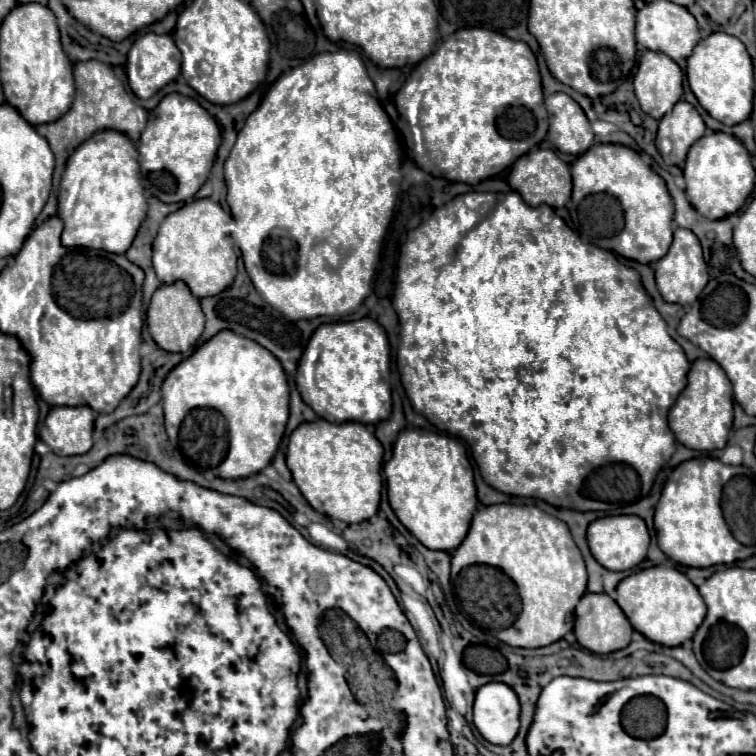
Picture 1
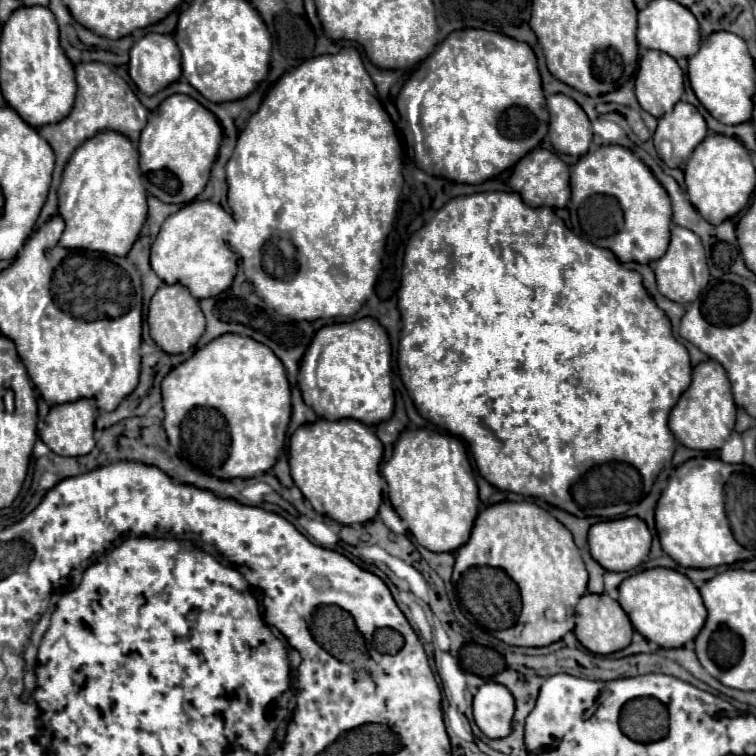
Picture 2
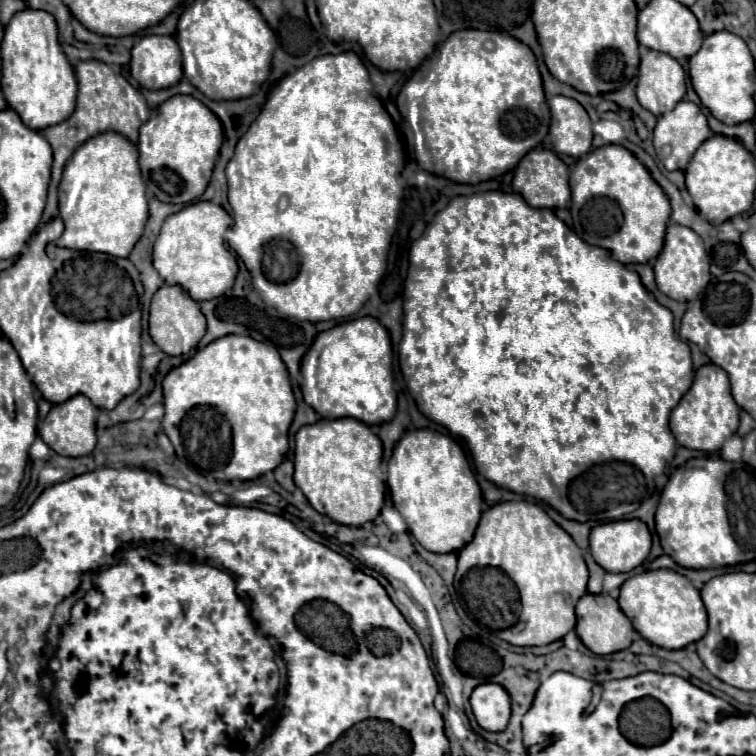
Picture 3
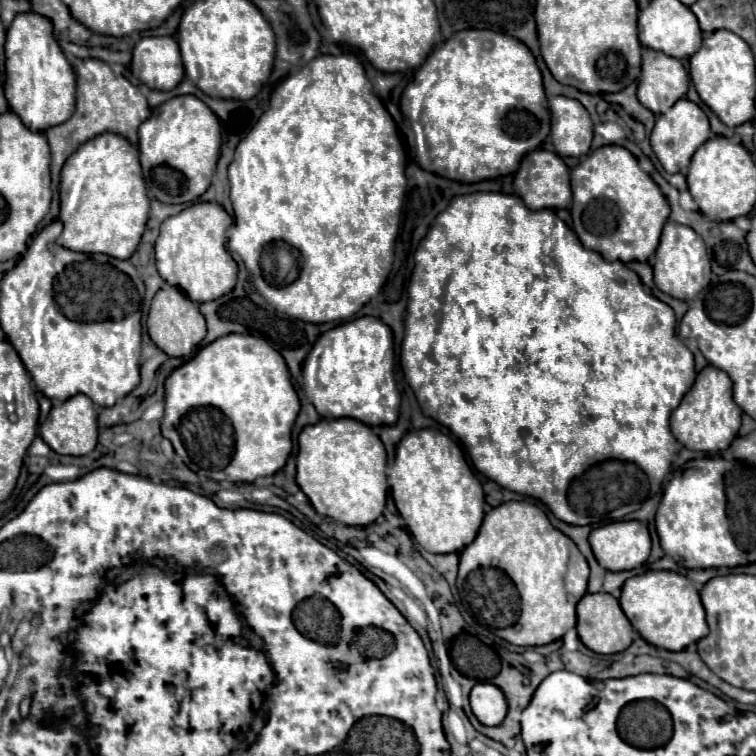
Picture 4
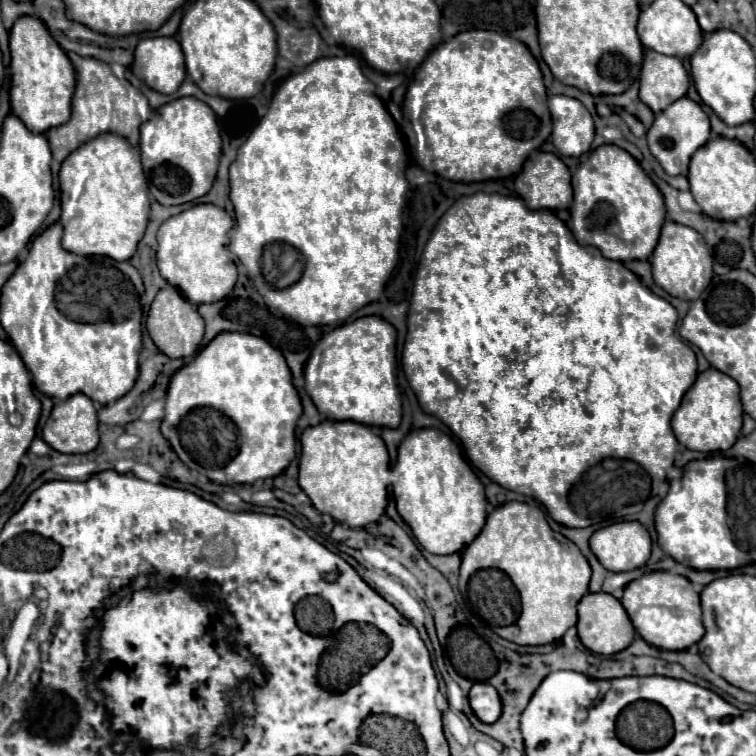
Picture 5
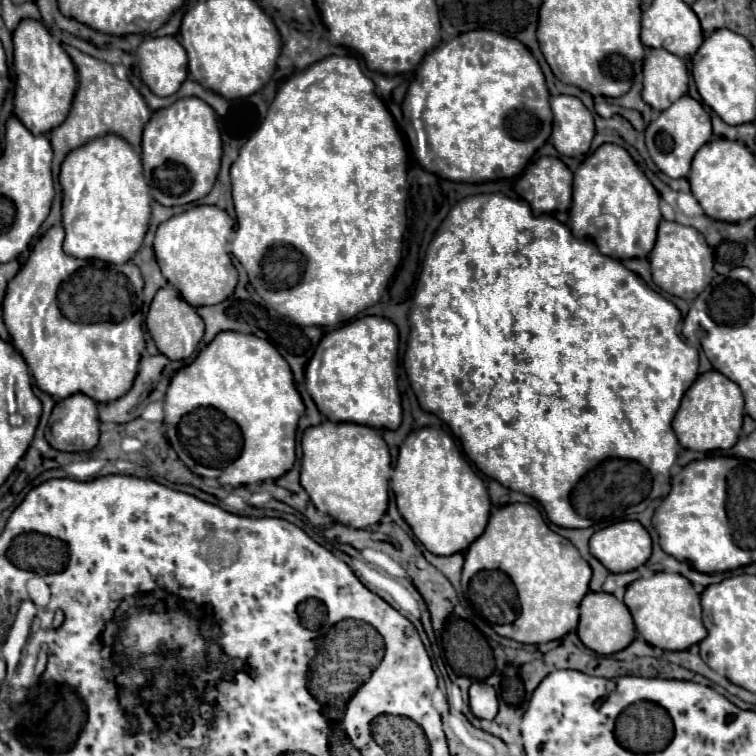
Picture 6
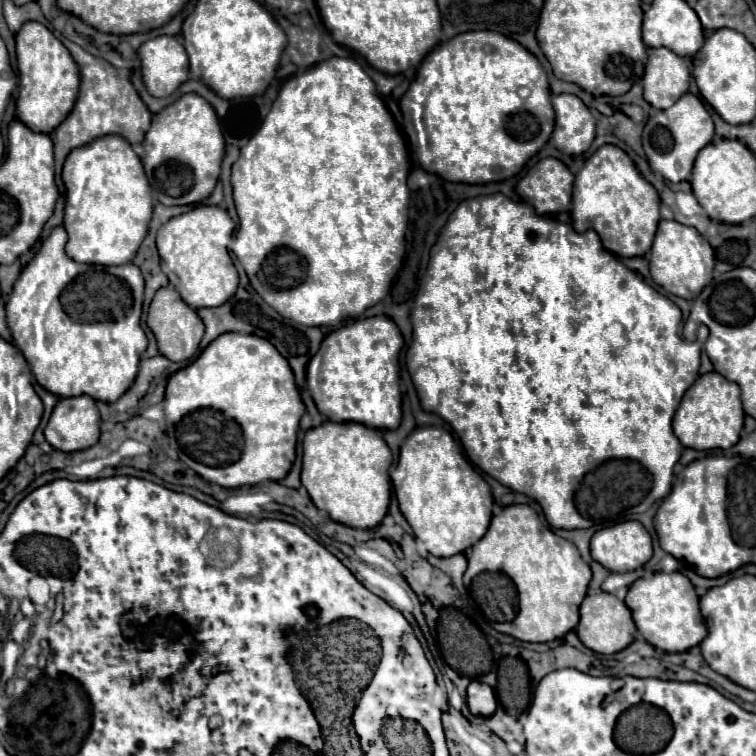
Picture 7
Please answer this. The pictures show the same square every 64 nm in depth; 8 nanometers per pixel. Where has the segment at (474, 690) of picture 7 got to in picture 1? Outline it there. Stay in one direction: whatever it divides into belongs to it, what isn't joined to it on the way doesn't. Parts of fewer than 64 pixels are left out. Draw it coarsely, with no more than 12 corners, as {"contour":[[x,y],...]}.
{"contour":[[502,682],[476,690],[474,724],[492,744],[510,744],[520,702]]}

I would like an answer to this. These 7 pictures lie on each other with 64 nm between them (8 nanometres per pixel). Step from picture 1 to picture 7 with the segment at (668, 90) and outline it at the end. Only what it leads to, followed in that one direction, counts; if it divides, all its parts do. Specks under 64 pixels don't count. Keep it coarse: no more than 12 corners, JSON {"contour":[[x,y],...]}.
{"contour":[[648,48],[642,86],[658,110],[688,92],[690,72],[668,48]]}

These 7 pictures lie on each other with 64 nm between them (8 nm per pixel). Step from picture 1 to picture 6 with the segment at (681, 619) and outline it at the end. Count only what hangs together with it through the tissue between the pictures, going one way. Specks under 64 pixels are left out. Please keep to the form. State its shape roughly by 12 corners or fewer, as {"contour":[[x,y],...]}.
{"contour":[[656,572],[626,590],[636,630],[662,650],[708,632],[682,574]]}

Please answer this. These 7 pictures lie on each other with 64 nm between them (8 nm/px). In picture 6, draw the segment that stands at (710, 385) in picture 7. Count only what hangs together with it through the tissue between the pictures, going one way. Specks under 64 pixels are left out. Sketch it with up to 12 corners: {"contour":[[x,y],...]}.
{"contour":[[700,374],[672,420],[688,450],[728,450],[742,430],[736,382]]}

